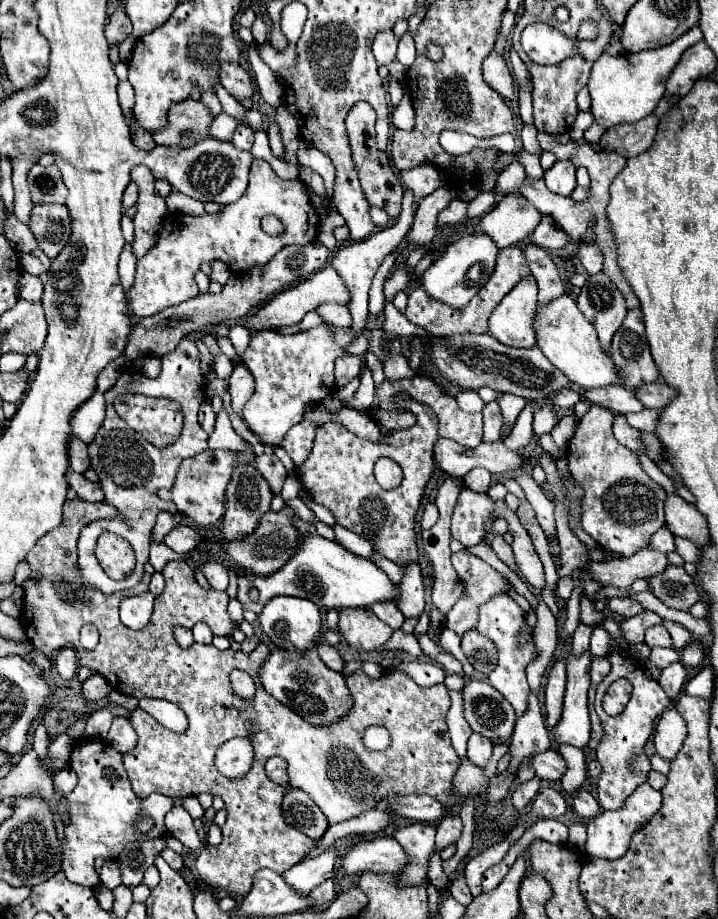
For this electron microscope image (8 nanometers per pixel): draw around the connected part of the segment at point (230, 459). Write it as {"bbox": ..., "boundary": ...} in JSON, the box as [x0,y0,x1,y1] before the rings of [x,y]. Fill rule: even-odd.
{"bbox":[172,450,238,526],"boundary":[[[204,450],[202,454],[182,462],[176,484],[172,488],[172,502],[178,506],[178,512],[190,516],[198,526],[216,524],[222,518],[224,508],[224,490],[230,482],[230,474],[236,466],[238,454],[232,450]]]}

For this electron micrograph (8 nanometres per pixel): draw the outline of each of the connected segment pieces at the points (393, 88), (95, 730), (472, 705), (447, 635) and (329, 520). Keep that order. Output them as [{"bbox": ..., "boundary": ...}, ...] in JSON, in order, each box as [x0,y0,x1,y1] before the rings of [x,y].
[{"bbox":[388,80,404,106],"boundary":[[[390,80],[388,94],[390,94],[390,104],[396,106],[396,104],[402,100],[402,96],[404,96],[404,88],[402,88],[402,84],[396,82],[396,80]]]},{"bbox":[86,706,114,738],"boundary":[[[110,706],[102,708],[102,710],[96,710],[90,718],[88,718],[88,724],[86,724],[86,738],[106,738],[108,734],[108,728],[114,720],[114,714],[110,710]]]},{"bbox":[462,680,516,744],"boundary":[[[468,680],[462,688],[464,718],[470,728],[494,744],[506,742],[512,736],[516,714],[510,702],[488,682]]]},{"bbox":[438,628,466,664],"boundary":[[[442,628],[442,630],[440,630],[440,636],[438,636],[438,642],[440,642],[442,650],[454,654],[458,660],[462,660],[462,662],[466,664],[466,656],[464,656],[464,652],[460,650],[460,636],[458,636],[458,634],[454,634],[454,632],[448,630],[448,628]]]},{"bbox":[306,500,336,526],"boundary":[[[306,500],[306,506],[314,512],[314,516],[316,516],[320,522],[324,522],[324,524],[328,524],[328,526],[334,526],[334,524],[336,524],[336,520],[334,520],[334,516],[330,514],[328,508],[324,508],[324,506],[316,504],[316,502],[308,502],[308,500]]]}]

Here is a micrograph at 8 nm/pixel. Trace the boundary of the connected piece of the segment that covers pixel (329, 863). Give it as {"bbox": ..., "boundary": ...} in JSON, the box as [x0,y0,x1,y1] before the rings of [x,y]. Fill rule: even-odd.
{"bbox":[282,850,338,894],"boundary":[[[326,850],[320,852],[316,858],[310,856],[294,864],[290,870],[282,874],[282,878],[298,894],[310,894],[310,890],[314,890],[318,884],[322,884],[332,876],[336,864],[338,864],[338,852]]]}

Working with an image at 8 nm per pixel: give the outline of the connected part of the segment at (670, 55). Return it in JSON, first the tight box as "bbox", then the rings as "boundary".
{"bbox":[588,26,702,128],"boundary":[[[694,26],[678,40],[674,40],[670,46],[658,50],[646,50],[642,54],[620,54],[620,56],[610,56],[608,52],[604,52],[594,62],[588,84],[592,96],[592,114],[596,122],[606,128],[612,128],[620,122],[636,122],[652,114],[658,100],[666,94],[666,80],[672,74],[674,66],[678,64],[680,56],[684,54],[686,48],[694,46],[700,40],[702,32],[698,30],[698,26]]]}

